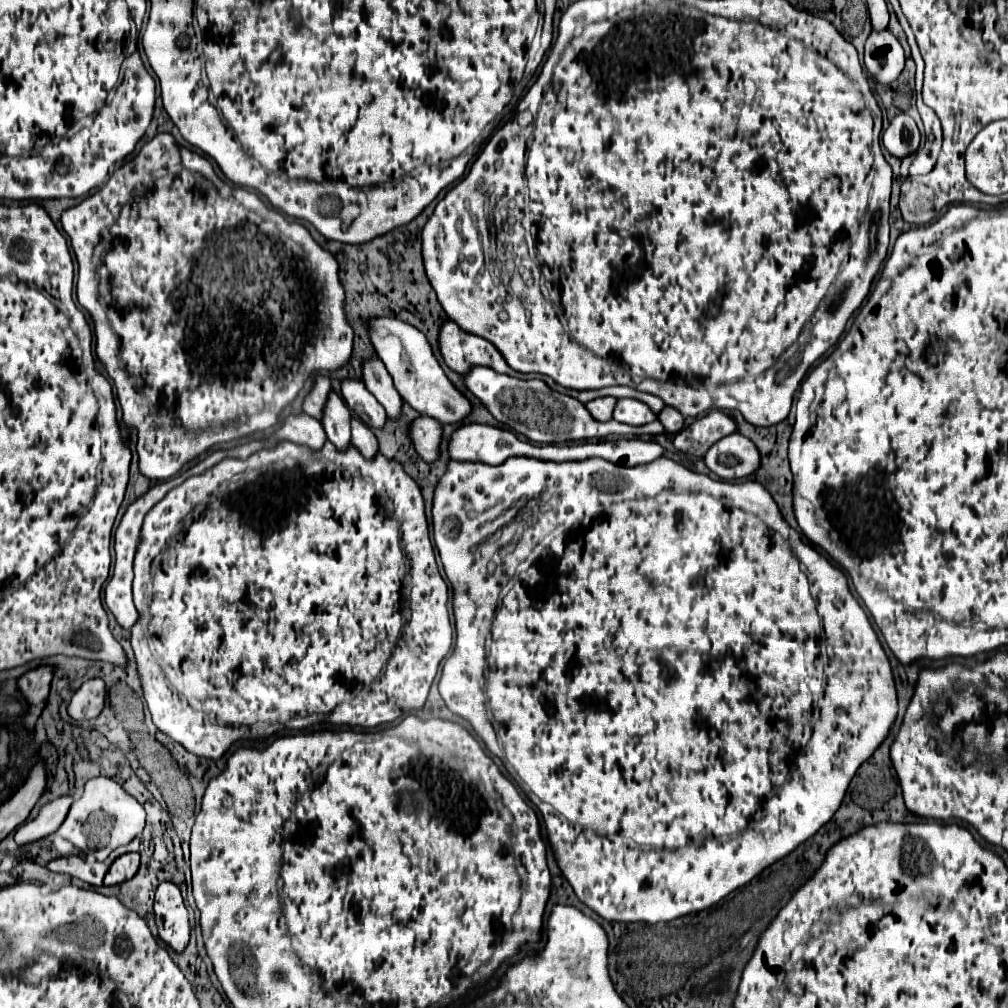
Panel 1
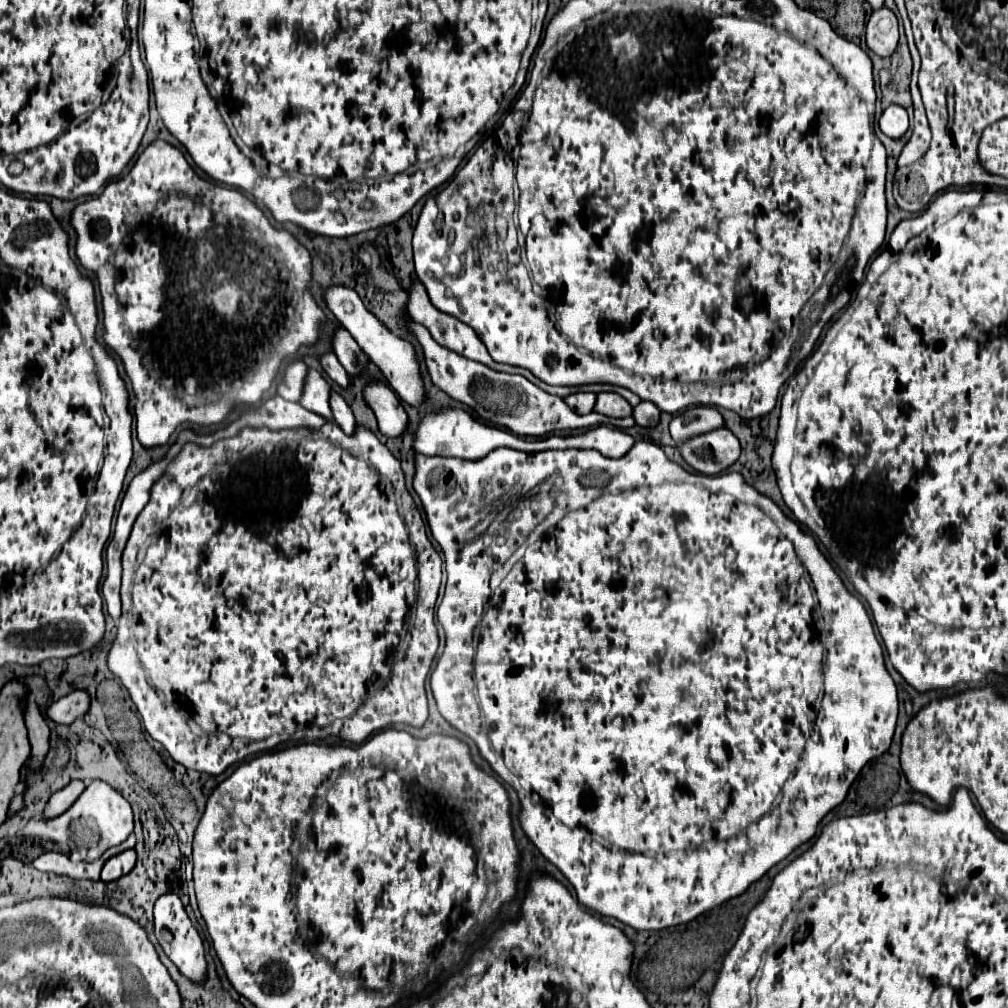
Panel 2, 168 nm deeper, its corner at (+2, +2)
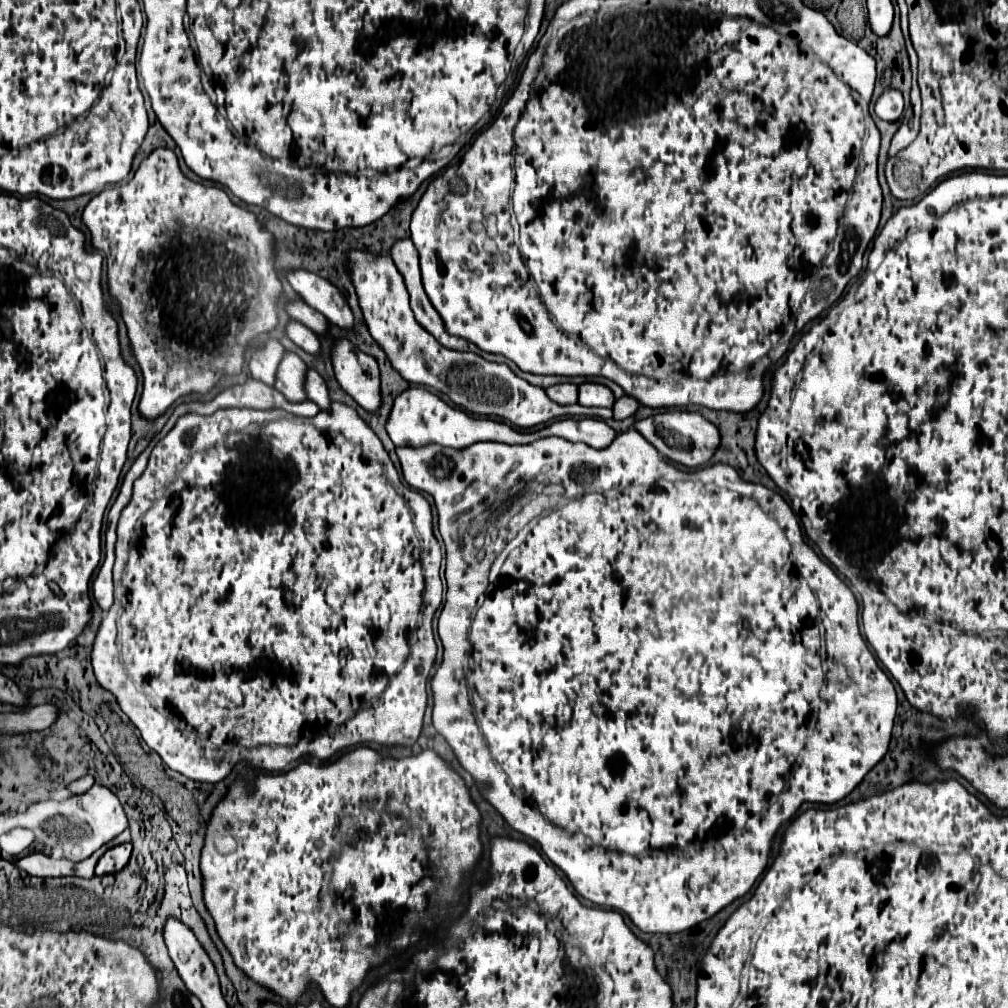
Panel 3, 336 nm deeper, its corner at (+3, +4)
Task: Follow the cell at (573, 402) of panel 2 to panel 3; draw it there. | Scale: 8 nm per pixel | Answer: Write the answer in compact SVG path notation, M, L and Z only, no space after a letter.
M557 384L545 390L547 396L557 404L577 404L577 386L575 384Z

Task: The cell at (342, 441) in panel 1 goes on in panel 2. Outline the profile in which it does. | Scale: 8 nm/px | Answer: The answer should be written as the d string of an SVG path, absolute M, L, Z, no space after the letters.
M308 368L300 404L302 404L306 410L316 412L316 414L324 416L326 420L332 420L332 418L330 418L328 398L330 398L330 386L328 386L328 382L320 376L320 372L316 372L314 368Z

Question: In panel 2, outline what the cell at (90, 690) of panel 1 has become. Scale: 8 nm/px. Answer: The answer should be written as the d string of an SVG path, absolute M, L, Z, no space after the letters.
M74 690L72 694L52 702L46 708L46 718L56 724L72 724L78 716L84 716L90 708L90 698L84 690Z

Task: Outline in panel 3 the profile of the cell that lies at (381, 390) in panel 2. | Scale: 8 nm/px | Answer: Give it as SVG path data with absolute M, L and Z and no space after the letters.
M339 340L333 348L333 368L337 382L341 388L367 412L377 412L381 408L381 380L379 380L379 368L375 358L363 354L357 350L349 340Z

